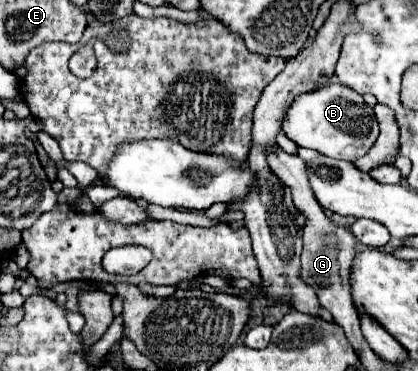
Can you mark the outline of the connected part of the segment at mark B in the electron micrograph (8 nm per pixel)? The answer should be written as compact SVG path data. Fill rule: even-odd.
M328 83L310 95L300 95L294 99L290 111L286 111L282 133L298 147L314 149L332 159L356 161L364 157L376 143L378 121L374 117L374 109L364 103L360 93L340 83Z

